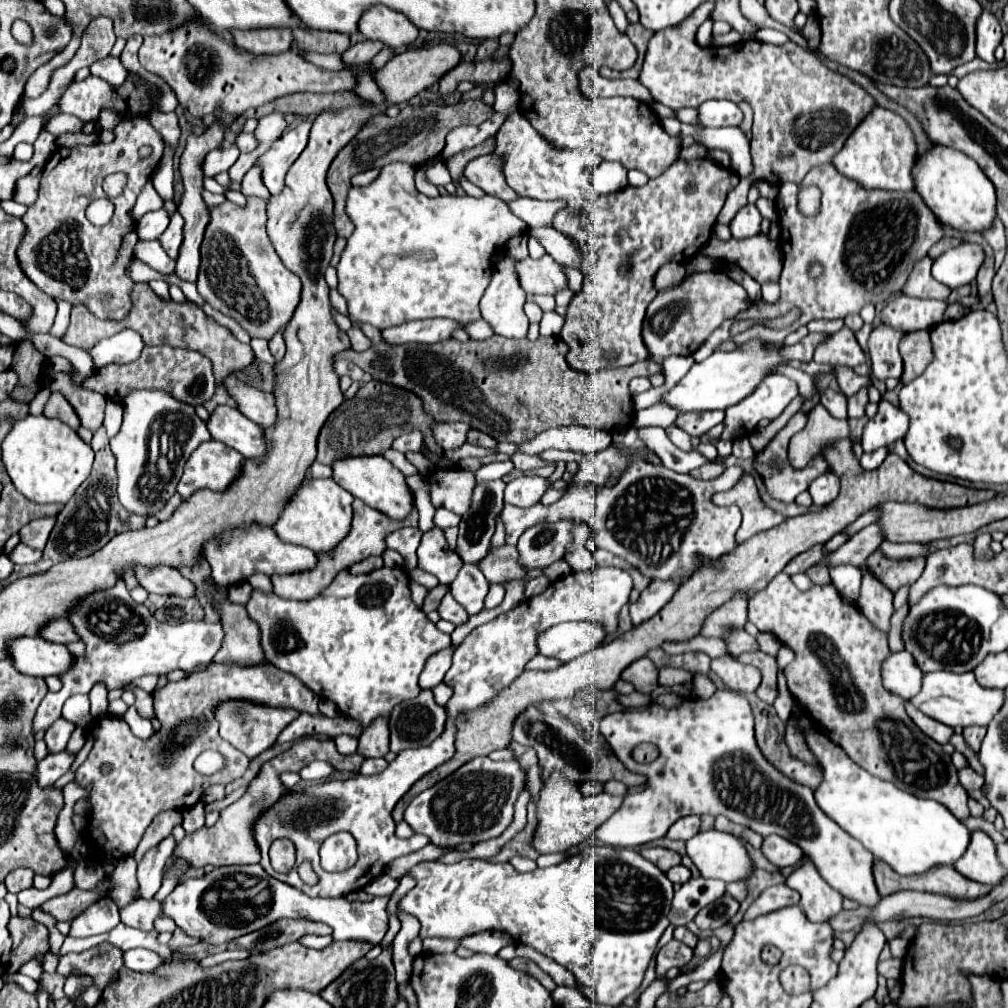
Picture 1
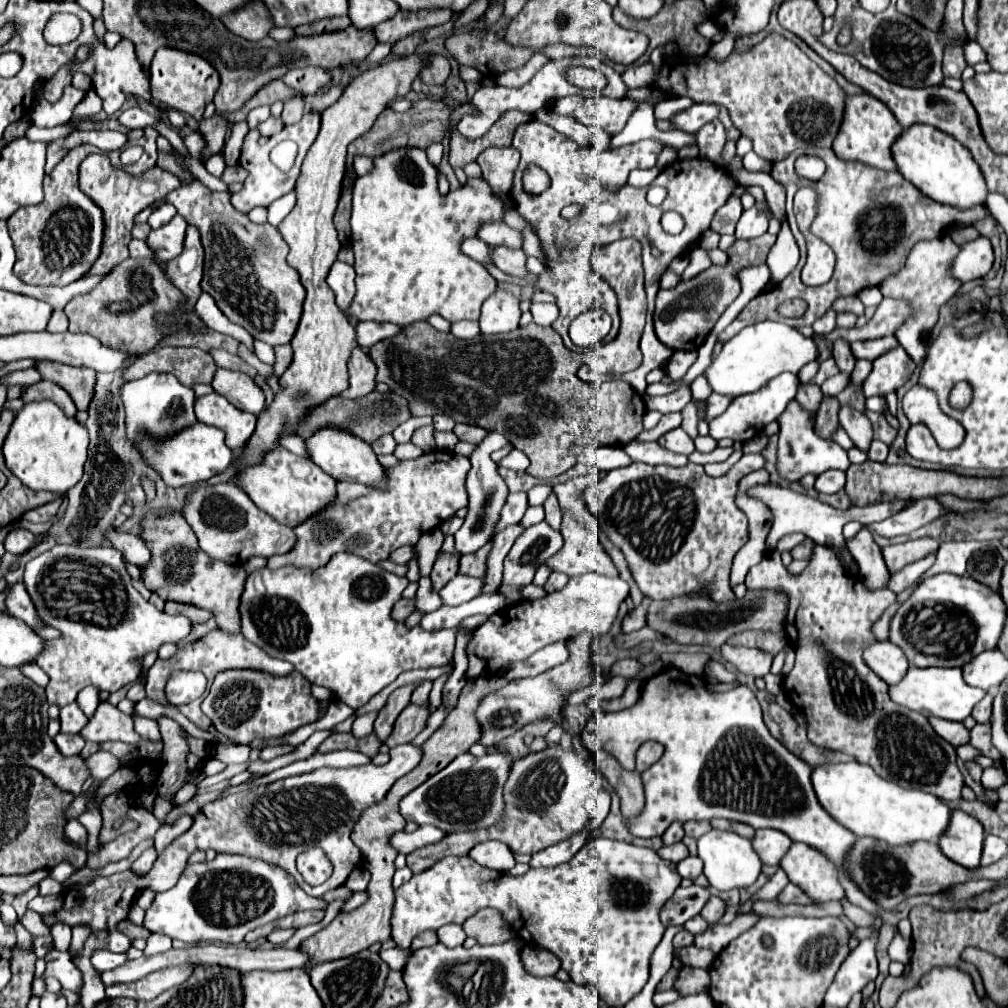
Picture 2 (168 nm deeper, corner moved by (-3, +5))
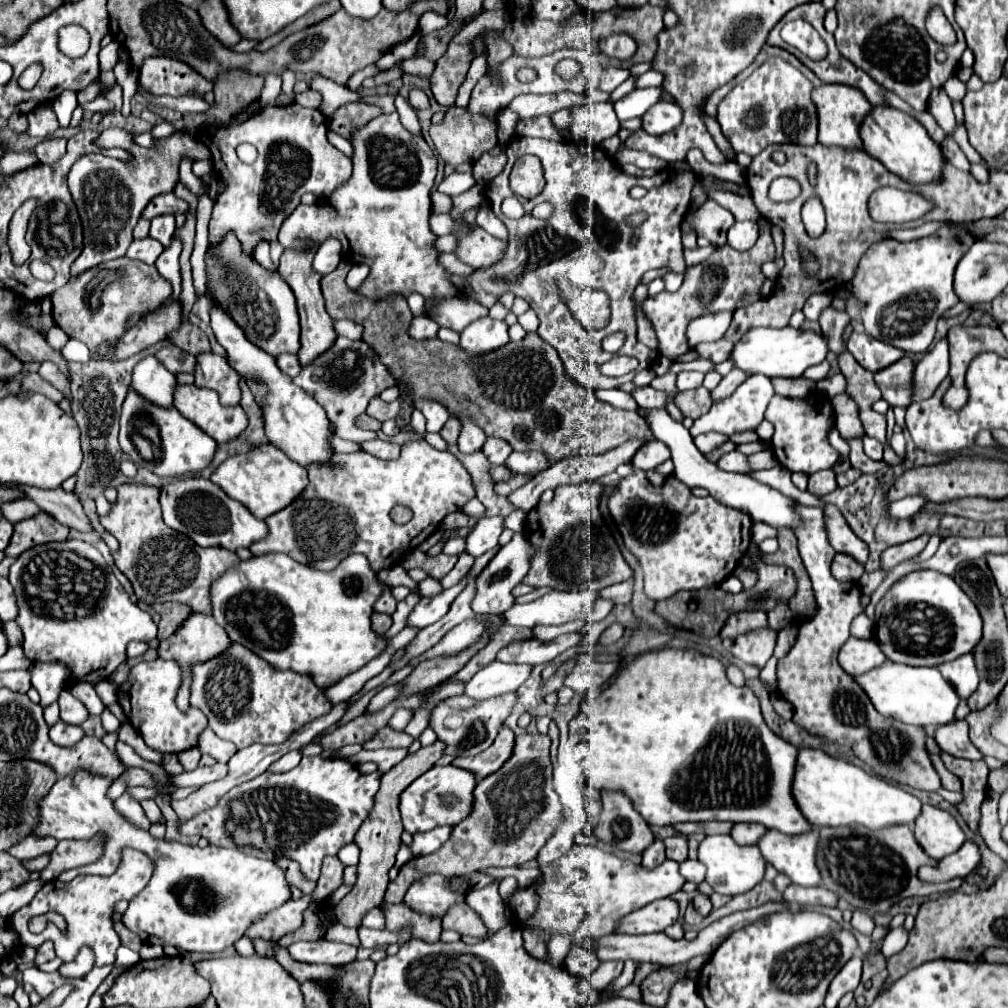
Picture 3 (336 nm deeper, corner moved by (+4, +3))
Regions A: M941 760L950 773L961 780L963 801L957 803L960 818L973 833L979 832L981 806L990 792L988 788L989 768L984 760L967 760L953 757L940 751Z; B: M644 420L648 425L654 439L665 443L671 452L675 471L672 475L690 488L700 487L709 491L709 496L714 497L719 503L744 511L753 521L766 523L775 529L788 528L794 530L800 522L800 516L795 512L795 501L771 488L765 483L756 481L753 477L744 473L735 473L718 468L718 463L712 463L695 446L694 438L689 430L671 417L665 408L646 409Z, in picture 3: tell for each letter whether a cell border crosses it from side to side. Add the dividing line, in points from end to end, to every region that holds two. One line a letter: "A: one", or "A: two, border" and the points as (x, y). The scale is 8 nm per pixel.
A: one
B: one

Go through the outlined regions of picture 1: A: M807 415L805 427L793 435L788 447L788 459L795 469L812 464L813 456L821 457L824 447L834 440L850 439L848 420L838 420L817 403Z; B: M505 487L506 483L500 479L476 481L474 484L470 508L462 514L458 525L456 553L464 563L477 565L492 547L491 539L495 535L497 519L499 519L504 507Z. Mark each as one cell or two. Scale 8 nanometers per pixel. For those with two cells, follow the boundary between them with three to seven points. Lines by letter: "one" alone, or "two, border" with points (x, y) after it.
A: one
B: one

